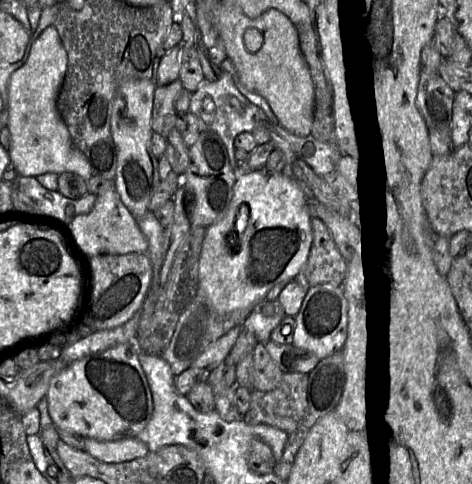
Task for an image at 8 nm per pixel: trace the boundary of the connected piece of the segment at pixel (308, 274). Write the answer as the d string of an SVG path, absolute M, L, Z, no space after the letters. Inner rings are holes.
M318 217L311 218L311 229L312 244L307 263L296 276L296 280L293 281L298 282L306 291L320 284L331 284L342 287L342 281L346 270L346 261L335 246L328 228Z

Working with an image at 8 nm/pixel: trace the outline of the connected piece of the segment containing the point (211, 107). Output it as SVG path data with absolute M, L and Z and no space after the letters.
M223 70L221 77L217 80L217 81L209 81L204 79L200 85L198 86L197 90L195 92L193 92L191 94L191 99L190 99L190 104L189 104L189 111L192 112L198 119L198 123L199 123L199 131L213 131L215 133L217 133L219 135L219 137L222 139L223 143L226 145L227 150L228 150L228 155L229 155L229 159L230 162L233 166L233 168L235 168L236 166L241 166L242 162L239 162L235 159L235 145L234 145L234 140L236 138L236 136L242 132L252 132L256 127L258 126L264 126L265 128L268 129L269 133L270 130L268 128L268 122L271 122L270 119L267 117L267 115L265 114L265 112L258 107L257 105L253 104L252 102L250 102L236 87L235 82L234 82L234 78L233 76L229 73Z

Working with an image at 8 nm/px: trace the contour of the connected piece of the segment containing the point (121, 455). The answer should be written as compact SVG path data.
M137 437L117 441L84 439L84 451L104 463L121 463L146 456L150 450Z

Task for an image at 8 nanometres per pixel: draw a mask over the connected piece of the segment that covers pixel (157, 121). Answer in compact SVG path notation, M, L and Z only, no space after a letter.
M177 79L154 92L151 126L155 133L167 138L170 130L175 126L177 111L175 102L181 94L183 86Z

